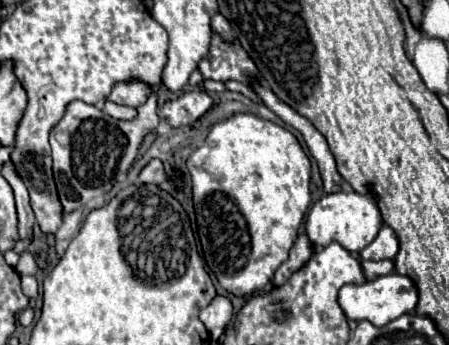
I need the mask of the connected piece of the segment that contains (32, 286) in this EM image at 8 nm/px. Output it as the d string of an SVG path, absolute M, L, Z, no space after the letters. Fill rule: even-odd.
M20 276L22 280L22 292L28 296L28 298L36 298L38 294L38 282L34 276Z

